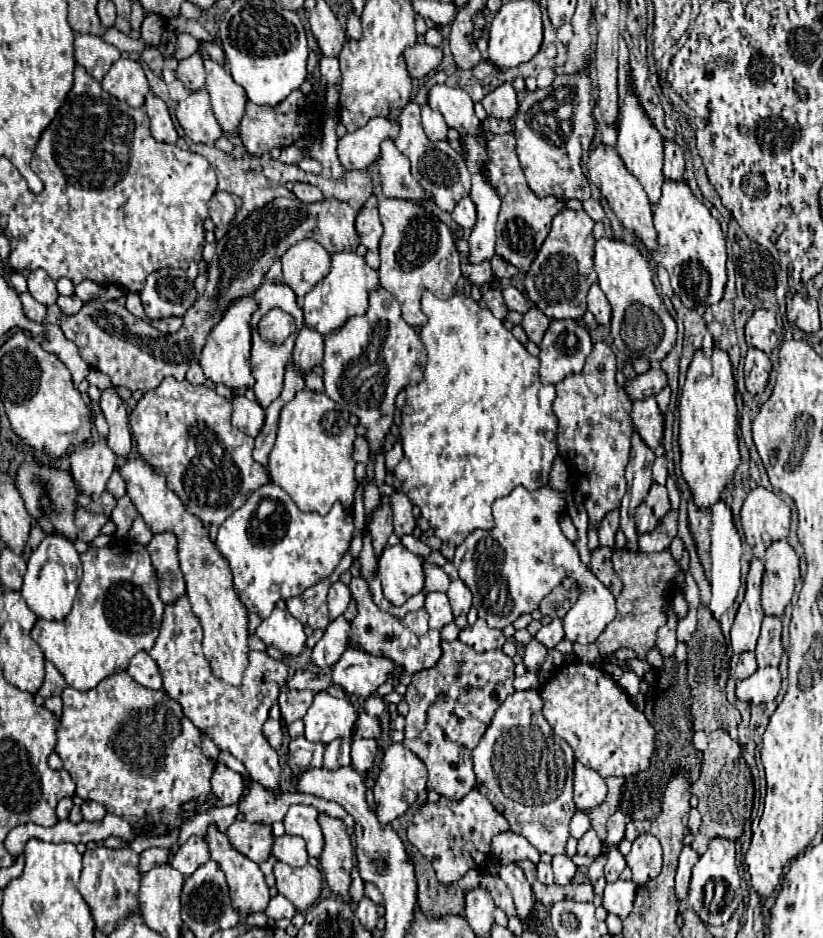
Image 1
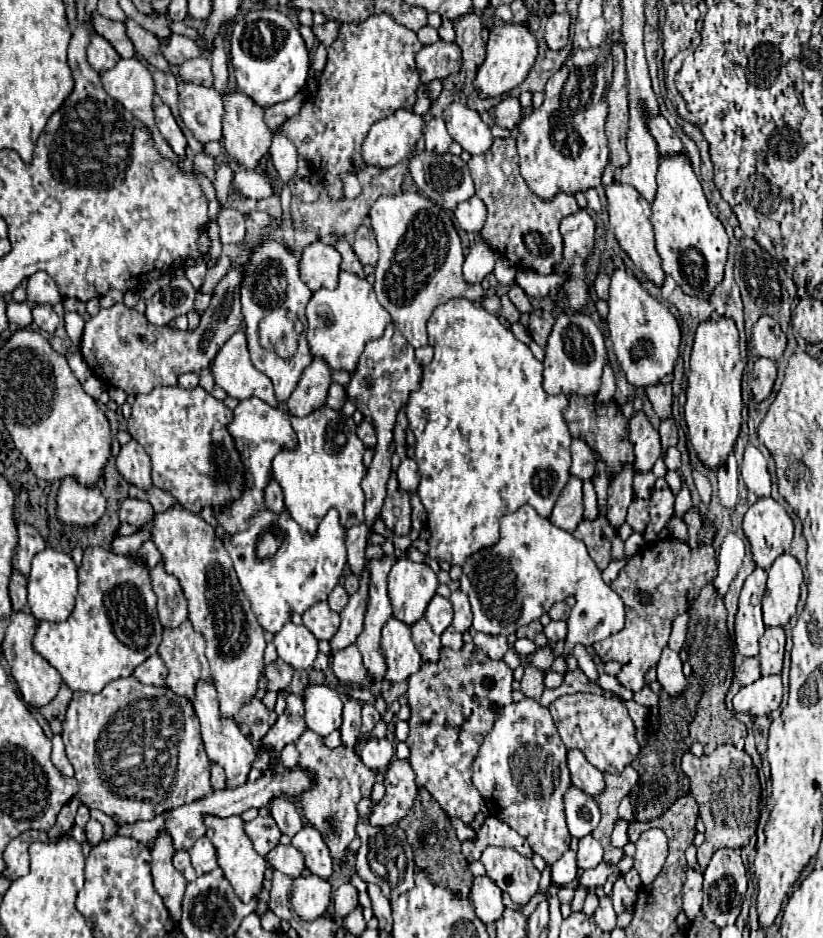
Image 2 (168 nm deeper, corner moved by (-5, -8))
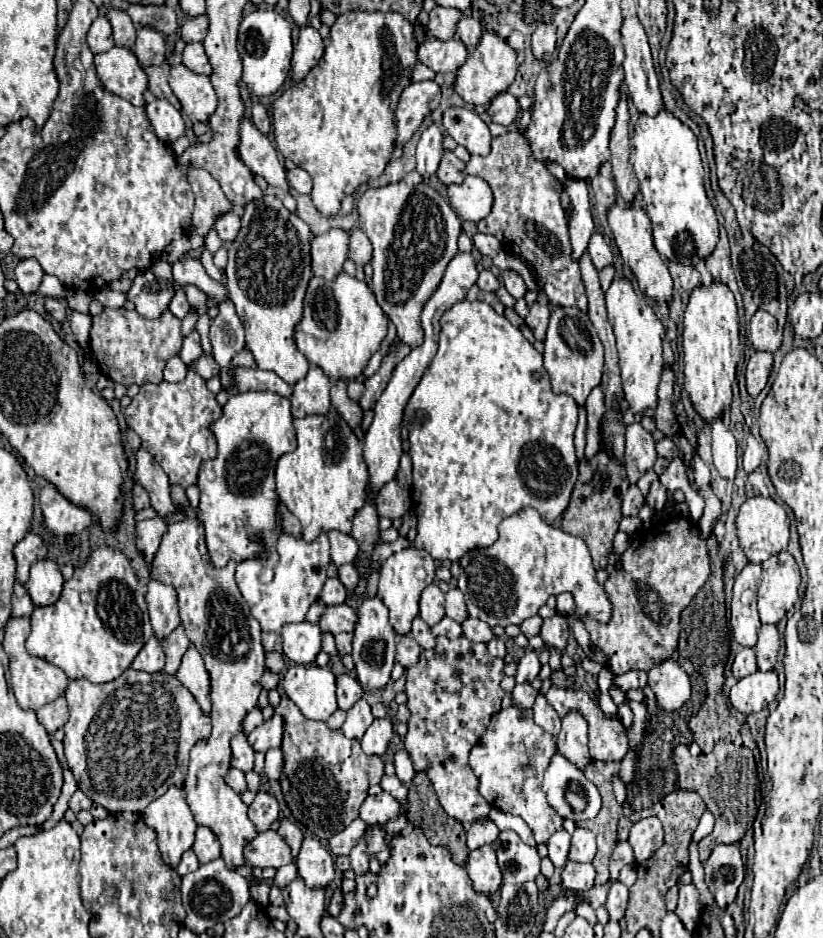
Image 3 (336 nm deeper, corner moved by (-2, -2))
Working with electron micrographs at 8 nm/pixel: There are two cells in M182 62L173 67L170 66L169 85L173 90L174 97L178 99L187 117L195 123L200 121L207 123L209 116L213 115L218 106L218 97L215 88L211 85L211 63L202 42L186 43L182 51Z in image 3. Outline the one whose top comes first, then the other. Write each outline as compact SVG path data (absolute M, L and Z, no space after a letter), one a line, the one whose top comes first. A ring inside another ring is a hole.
M202 42L186 43L181 55L183 65L193 73L205 76L210 76L212 73L211 63Z
M181 62L170 66L168 82L187 117L193 123L200 121L206 124L218 106L218 97L210 76L193 73Z

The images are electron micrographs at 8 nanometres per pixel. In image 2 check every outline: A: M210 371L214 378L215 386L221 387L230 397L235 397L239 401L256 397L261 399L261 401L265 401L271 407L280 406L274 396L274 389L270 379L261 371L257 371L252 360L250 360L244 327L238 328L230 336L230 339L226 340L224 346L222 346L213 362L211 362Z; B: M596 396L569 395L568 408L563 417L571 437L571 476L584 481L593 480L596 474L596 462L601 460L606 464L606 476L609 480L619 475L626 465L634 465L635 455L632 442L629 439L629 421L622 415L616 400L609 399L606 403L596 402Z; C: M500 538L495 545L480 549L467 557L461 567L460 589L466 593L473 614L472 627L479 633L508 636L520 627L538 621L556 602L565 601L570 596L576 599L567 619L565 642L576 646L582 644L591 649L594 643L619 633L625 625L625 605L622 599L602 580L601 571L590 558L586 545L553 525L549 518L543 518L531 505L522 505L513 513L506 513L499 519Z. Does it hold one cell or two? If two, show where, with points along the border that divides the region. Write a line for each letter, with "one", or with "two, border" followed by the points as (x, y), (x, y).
A: one
B: two, border (573, 439), (580, 438), (597, 459)
C: one

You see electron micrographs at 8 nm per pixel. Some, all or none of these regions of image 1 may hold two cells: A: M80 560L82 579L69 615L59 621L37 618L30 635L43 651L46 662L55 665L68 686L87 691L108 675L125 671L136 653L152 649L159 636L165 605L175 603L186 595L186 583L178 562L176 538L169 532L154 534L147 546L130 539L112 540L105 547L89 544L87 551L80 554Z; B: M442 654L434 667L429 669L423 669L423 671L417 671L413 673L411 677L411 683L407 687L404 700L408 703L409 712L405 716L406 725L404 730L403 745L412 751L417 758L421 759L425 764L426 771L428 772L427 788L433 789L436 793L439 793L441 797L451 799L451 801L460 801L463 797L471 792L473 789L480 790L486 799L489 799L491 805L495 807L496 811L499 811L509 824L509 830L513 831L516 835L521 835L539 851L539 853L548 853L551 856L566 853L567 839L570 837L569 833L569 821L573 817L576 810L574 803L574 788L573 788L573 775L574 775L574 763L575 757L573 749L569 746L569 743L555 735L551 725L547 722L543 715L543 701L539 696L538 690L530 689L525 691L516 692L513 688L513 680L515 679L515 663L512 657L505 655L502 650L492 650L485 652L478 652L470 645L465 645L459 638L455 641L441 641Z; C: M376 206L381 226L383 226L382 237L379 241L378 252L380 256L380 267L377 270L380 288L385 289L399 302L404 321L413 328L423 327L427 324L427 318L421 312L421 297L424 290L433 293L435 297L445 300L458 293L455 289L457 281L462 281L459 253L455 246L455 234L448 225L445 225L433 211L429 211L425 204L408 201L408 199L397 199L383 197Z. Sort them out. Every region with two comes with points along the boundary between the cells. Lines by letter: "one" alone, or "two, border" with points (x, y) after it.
A: two, border (146, 546), (149, 562), (153, 569), (153, 576), (156, 579), (158, 597), (164, 605)
B: two, border (515, 692), (499, 704), (490, 723), (472, 749), (472, 771), (476, 787)
C: one

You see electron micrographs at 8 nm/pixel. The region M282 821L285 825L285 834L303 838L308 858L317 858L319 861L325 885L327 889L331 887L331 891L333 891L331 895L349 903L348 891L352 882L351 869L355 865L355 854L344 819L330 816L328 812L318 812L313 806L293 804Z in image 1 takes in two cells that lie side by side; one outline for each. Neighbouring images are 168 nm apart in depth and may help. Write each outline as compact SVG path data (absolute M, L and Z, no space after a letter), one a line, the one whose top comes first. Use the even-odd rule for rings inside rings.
M293 804L282 819L285 834L304 839L308 858L320 859L324 849L324 835L318 823L318 811L313 806Z
M318 812L318 823L324 835L324 849L320 857L319 864L324 874L324 882L329 889L331 887L331 895L350 902L348 891L351 885L351 869L355 865L355 854L350 836L347 834L347 827L344 819L336 818L336 816L328 815L328 812Z

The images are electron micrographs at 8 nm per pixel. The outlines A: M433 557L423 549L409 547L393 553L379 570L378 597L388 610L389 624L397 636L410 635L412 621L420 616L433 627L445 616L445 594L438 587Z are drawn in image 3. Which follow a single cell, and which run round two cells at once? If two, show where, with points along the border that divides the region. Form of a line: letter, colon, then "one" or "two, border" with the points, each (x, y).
A: two, border (436, 581), (431, 582), (420, 593), (418, 598), (418, 615)

